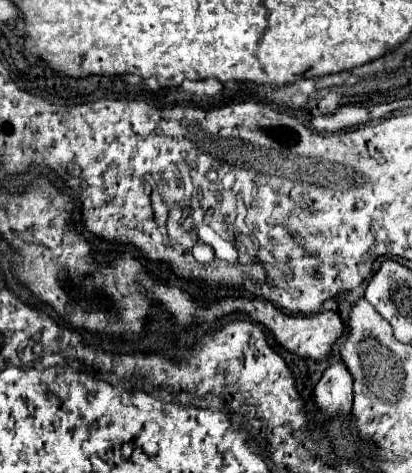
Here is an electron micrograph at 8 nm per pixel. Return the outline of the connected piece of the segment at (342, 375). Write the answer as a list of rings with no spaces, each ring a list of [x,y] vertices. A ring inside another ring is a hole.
[[[342,362],[328,366],[328,370],[322,374],[320,382],[314,388],[314,400],[316,400],[316,406],[328,418],[350,414],[352,400],[354,400],[352,374]]]

